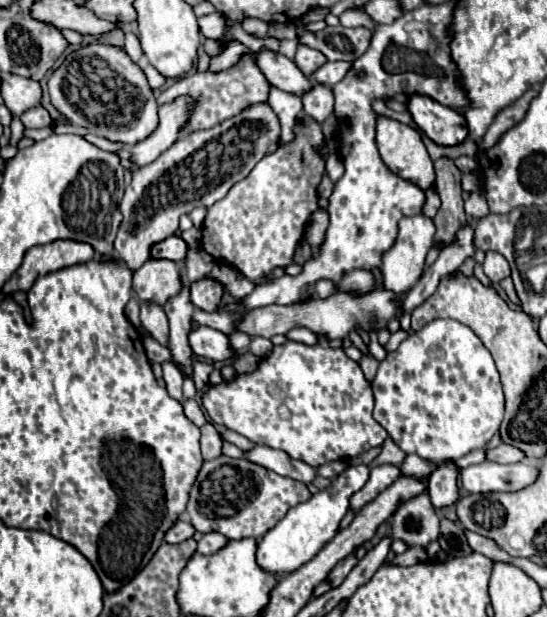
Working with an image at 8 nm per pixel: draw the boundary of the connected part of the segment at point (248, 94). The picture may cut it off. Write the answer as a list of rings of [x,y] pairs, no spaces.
[[[251,53],[241,55],[239,63],[233,69],[227,71],[203,71],[203,73],[193,73],[189,77],[181,77],[177,79],[169,89],[165,89],[157,103],[165,105],[171,103],[173,99],[181,97],[181,95],[189,95],[191,99],[195,99],[195,105],[189,113],[189,119],[185,121],[185,125],[181,127],[181,133],[191,133],[191,131],[199,131],[199,129],[209,129],[217,123],[223,123],[229,117],[235,117],[237,113],[241,113],[243,109],[255,105],[255,103],[267,103],[269,97],[269,81],[265,79],[265,75],[257,69],[257,65],[253,63]]]

